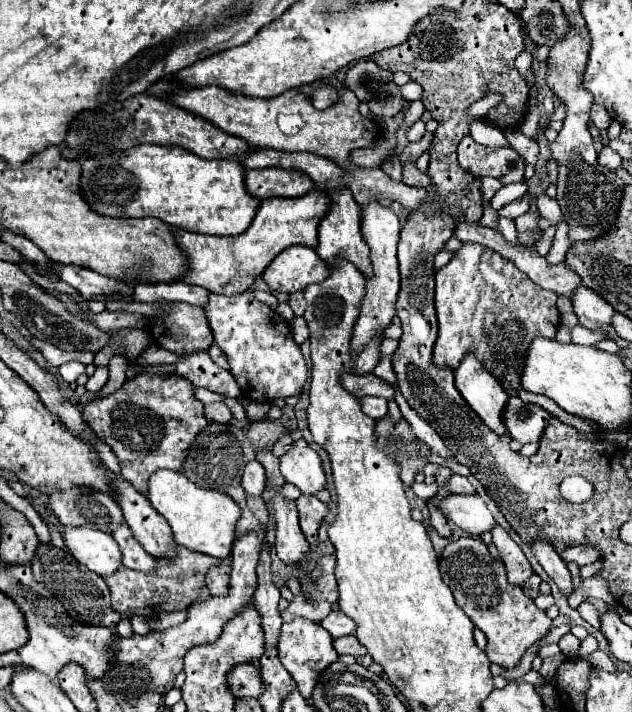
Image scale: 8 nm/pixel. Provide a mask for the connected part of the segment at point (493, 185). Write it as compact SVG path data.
M484 177L482 179L482 195L484 195L484 209L488 209L488 201L492 199L492 195L504 187L504 183L500 183L498 179L492 179L492 177Z

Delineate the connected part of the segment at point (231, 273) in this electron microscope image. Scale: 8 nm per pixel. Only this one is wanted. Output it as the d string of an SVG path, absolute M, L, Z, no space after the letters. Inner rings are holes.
M312 189L302 197L266 199L258 207L252 225L242 235L236 237L210 237L172 227L178 245L190 259L190 271L182 277L182 281L190 285L200 285L210 293L222 293L222 295L236 295L242 293L244 289L250 289L254 279L264 273L270 261L290 245L316 247L318 243L316 231L320 219L324 219L324 215L328 213L330 203L332 201L328 199L328 195L320 195L320 191L316 189Z

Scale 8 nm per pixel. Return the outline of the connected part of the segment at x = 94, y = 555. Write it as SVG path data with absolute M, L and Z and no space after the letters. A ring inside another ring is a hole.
M66 527L66 547L78 563L86 565L96 575L112 575L122 567L122 555L112 535L88 527Z

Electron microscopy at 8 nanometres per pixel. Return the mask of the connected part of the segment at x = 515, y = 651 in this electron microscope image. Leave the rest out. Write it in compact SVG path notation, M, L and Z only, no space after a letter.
M462 537L448 543L440 557L440 571L460 609L464 609L472 623L484 631L488 639L486 655L492 663L506 669L516 667L524 651L552 629L552 619L540 611L520 587L508 583L504 565L492 559L488 547L480 539Z

